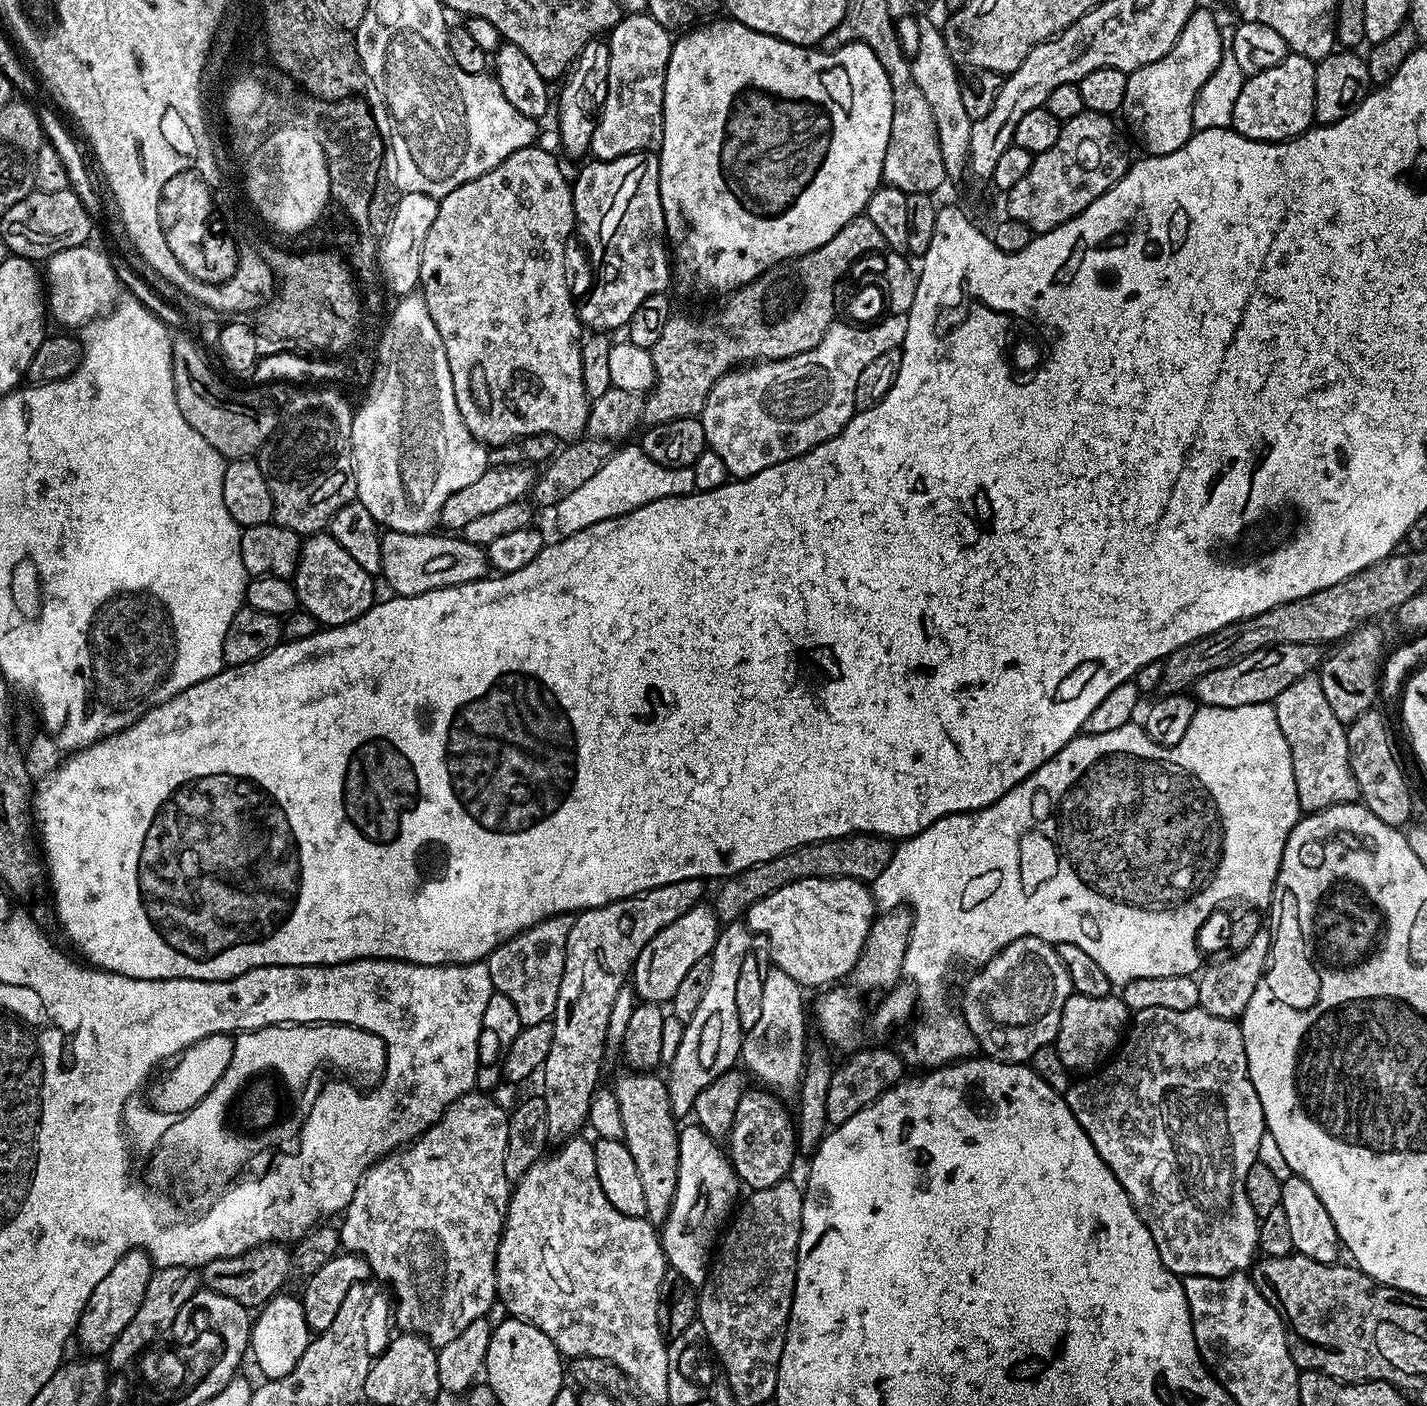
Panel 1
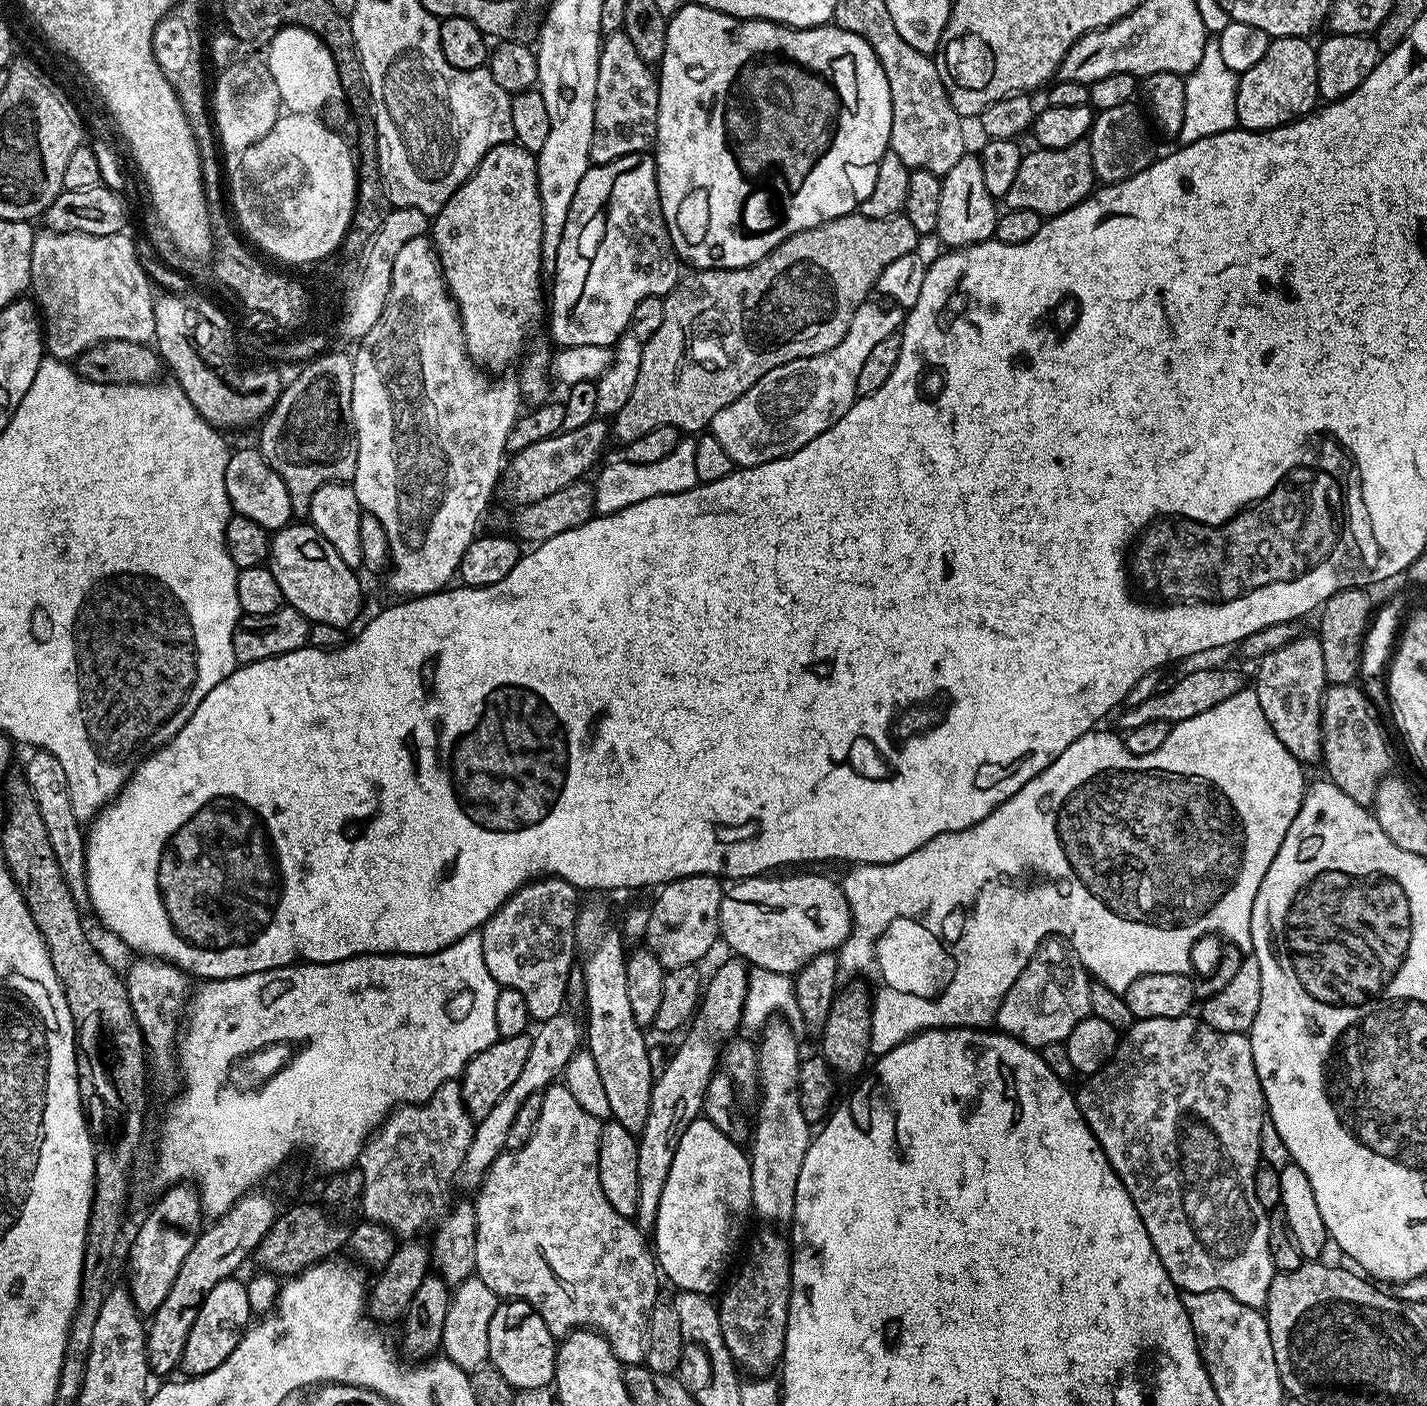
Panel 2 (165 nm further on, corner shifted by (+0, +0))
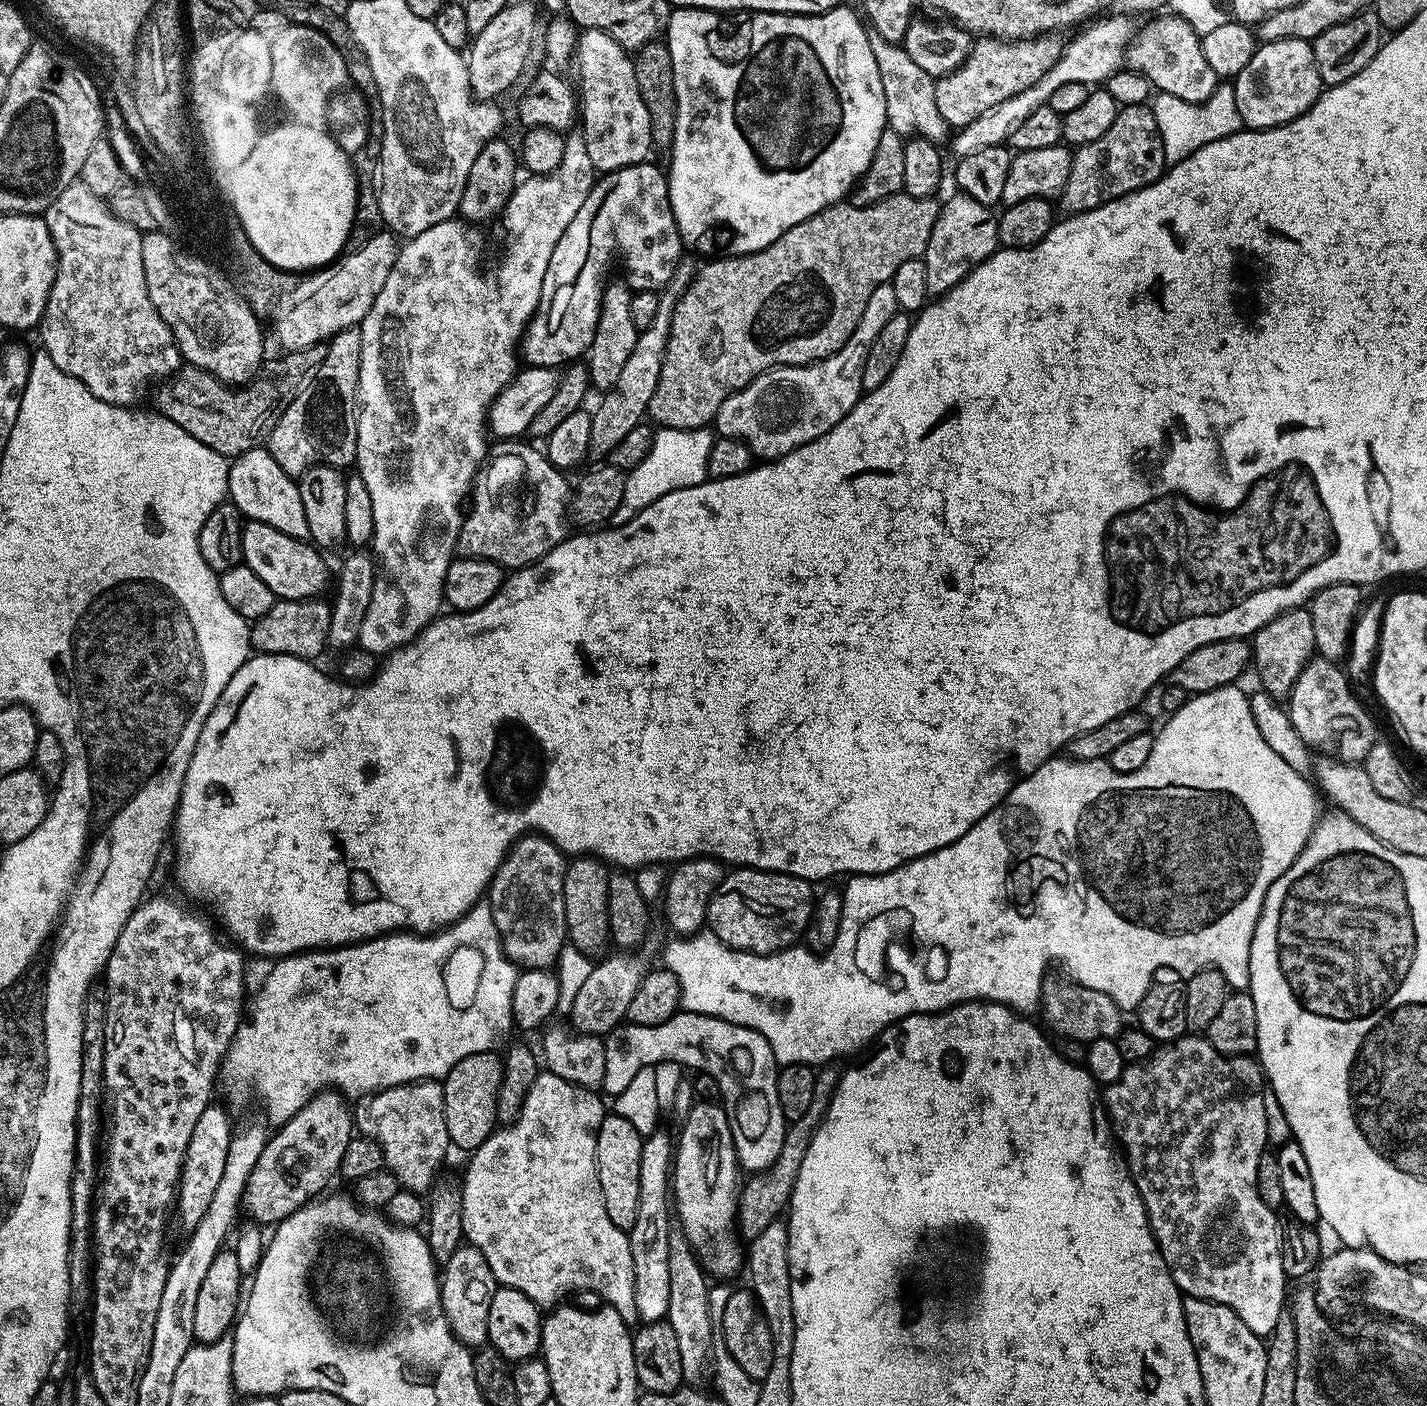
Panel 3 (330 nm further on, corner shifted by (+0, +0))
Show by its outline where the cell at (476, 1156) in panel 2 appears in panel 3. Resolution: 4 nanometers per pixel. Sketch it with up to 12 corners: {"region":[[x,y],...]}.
{"region":[[605,955],[572,992],[571,1027],[601,1038],[625,1023],[646,971]]}

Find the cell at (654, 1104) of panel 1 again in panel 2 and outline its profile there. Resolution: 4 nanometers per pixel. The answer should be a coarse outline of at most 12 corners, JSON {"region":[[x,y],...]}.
{"region":[[581,903],[586,1051],[611,1119],[639,1133],[654,1077],[620,928]]}

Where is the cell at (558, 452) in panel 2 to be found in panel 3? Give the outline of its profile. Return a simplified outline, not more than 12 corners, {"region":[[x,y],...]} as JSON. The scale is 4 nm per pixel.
{"region":[[661,306],[592,412],[589,457],[648,416],[672,328]]}

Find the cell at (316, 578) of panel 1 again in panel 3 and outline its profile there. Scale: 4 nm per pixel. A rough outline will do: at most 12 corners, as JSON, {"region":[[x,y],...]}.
{"region":[[266,522],[242,530],[243,563],[280,600],[328,584],[325,553]]}

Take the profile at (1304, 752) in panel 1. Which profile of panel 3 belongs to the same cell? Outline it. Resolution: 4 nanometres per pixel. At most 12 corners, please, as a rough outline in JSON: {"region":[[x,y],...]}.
{"region":[[1307,607],[1275,616],[1251,637],[1259,687],[1292,694],[1316,652]]}

